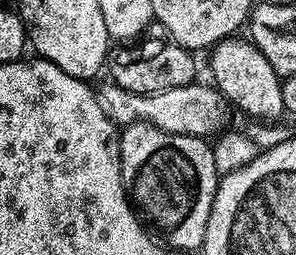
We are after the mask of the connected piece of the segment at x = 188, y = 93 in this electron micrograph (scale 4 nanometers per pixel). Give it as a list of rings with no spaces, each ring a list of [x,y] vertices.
[[[111,80],[105,82],[104,87],[96,90],[96,99],[98,104],[102,104],[102,112],[106,112],[106,116],[110,116],[110,120],[115,122],[117,127],[123,128],[135,122],[148,122],[160,128],[162,132],[174,132],[182,136],[207,139],[208,134],[217,133],[216,113],[219,112],[224,98],[220,91],[211,85],[200,86],[201,83],[195,81],[182,88],[166,88],[166,92],[139,94],[126,92],[126,88],[117,86]]]

